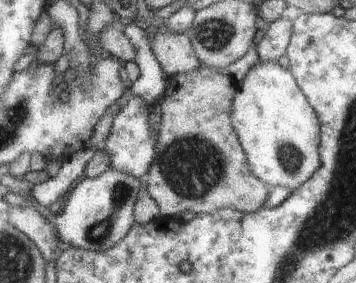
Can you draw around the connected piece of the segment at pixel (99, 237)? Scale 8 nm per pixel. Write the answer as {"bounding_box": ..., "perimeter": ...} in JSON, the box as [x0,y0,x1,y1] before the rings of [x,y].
{"bounding_box":[52,169,140,252],"perimeter":[[[108,169],[96,178],[84,178],[66,196],[62,211],[52,222],[59,240],[87,251],[106,252],[115,247],[136,223],[134,206],[140,187],[139,179],[114,169]]]}

